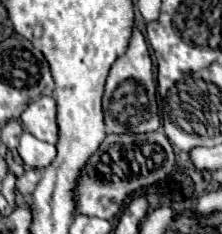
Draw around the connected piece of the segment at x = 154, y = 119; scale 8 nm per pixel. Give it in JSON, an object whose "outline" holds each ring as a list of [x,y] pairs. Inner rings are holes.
{"outline":[[[134,28],[130,46],[124,56],[120,56],[110,68],[106,90],[104,90],[104,122],[106,132],[112,134],[142,134],[154,132],[160,128],[158,104],[156,104],[156,84],[152,76],[152,58],[148,52],[146,38],[140,30]]]}

